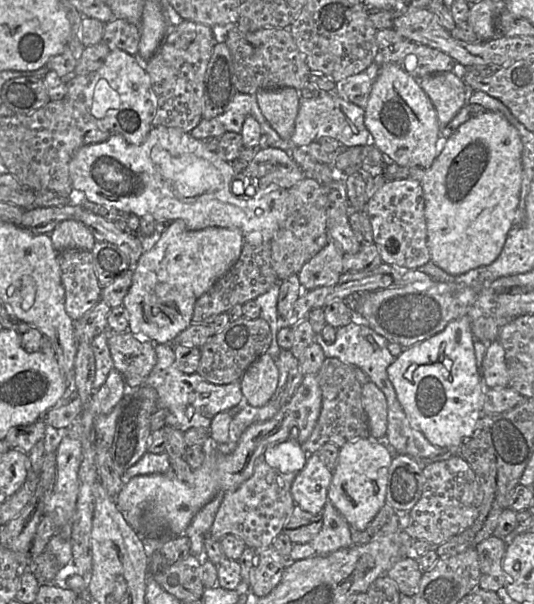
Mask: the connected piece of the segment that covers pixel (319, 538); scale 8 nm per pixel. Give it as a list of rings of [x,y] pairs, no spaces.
[[[330,501],[324,506],[322,521],[321,530],[312,540],[293,544],[289,562],[324,556],[353,545],[349,524]]]

